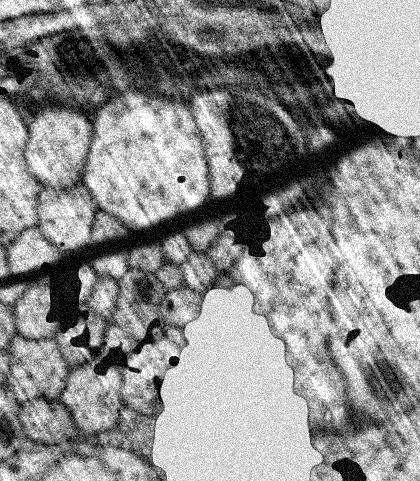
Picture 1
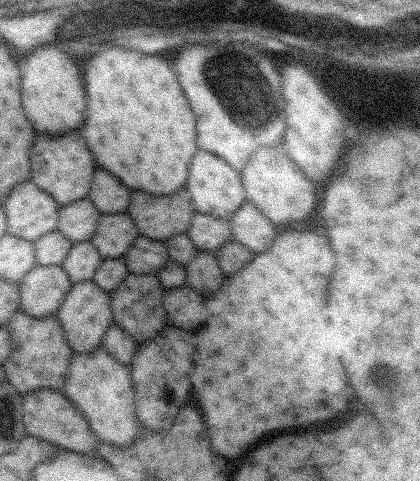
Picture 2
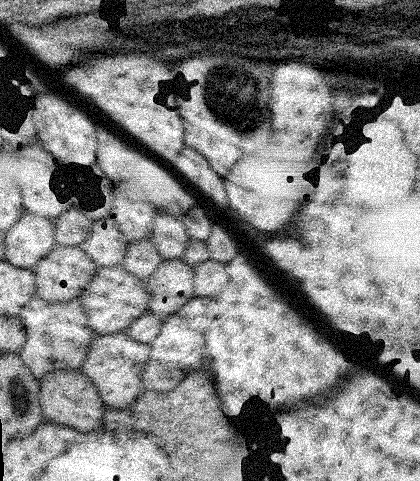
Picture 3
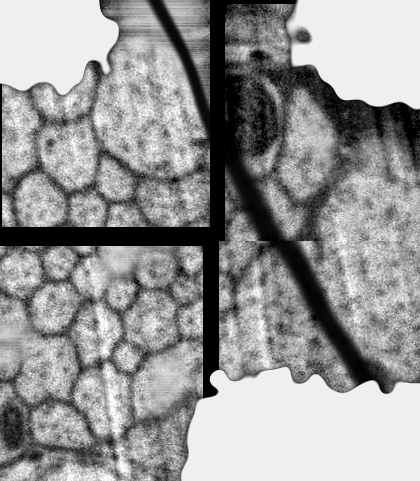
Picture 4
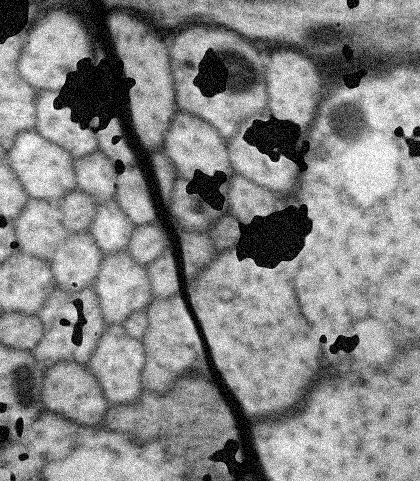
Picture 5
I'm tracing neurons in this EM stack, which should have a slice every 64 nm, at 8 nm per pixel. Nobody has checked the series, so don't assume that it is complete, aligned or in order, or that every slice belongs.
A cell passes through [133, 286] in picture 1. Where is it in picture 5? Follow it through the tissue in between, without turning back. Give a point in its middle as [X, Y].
[167, 277]

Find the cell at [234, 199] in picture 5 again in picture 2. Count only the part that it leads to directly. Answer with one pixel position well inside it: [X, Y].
[252, 228]

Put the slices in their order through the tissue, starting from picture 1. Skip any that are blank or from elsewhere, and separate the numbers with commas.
1, 4, 2, 3, 5

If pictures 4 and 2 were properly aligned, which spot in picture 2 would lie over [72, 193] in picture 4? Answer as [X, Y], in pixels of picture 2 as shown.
[63, 210]

